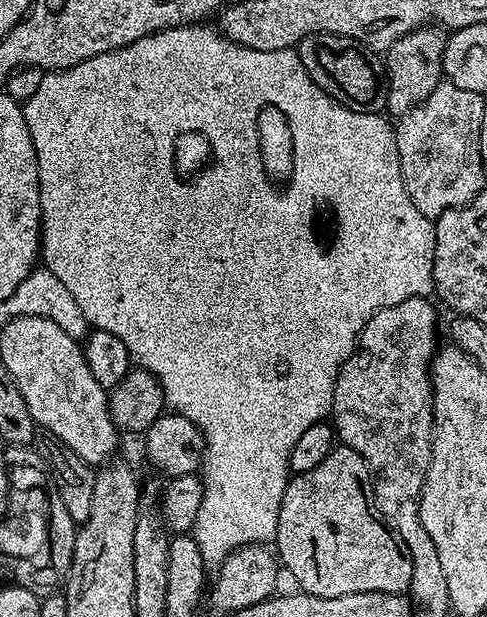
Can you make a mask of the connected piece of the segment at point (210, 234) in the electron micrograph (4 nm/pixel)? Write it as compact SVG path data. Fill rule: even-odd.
M184 26L184 27L182 27L182 28L164 28L164 29L163 29L163 31L162 31L162 32L157 32L157 33L155 33L155 35L153 35L153 36L146 36L146 37L145 37L145 38L141 38L141 39L140 39L140 40L138 40L138 41L137 41L137 42L133 42L133 43L132 43L132 44L130 44L130 45L129 45L129 46L125 46L125 47L124 47L124 48L118 48L118 49L117 49L117 50L113 50L113 51L112 51L112 52L106 52L106 53L105 53L105 54L97 54L97 55L96 55L96 56L94 56L94 57L93 57L93 58L89 58L89 59L88 59L88 60L86 60L86 61L85 61L85 62L81 62L81 63L80 63L80 64L78 64L78 65L77 65L77 66L73 66L73 67L72 67L72 68L64 68L64 69L63 69L63 71L61 71L61 72L49 72L49 73L46 73L46 74L44 74L44 76L43 76L43 77L42 77L42 78L41 78L41 86L37 86L37 90L36 90L36 92L35 92L35 93L34 93L34 94L33 94L33 98L29 98L29 99L28 99L28 100L24 100L24 101L22 101L22 104L21 104L21 107L22 107L22 109L23 109L23 117L24 117L24 118L25 118L25 126L29 126L29 134L30 134L30 135L31 135L31 137L32 137L32 138L33 138L33 150L34 150L34 151L35 151L35 153L36 153L36 154L37 154L37 178L38 178L38 179L39 179L39 193L40 193L40 194L41 194L41 222L40 222L40 223L39 223L39 231L40 231L40 233L41 233L41 264L42 264L42 267L44 267L44 268L48 268L48 269L49 269L49 270L51 270L51 271L52 271L52 272L53 272L53 274L55 274L55 275L56 275L56 276L57 276L57 277L58 277L58 279L59 279L59 280L60 280L60 281L62 281L62 284L63 284L63 285L64 285L64 286L65 286L65 287L66 287L66 289L68 289L68 290L69 290L69 291L70 291L70 293L71 293L71 294L73 294L73 296L74 296L74 297L75 297L75 298L76 298L76 300L77 300L77 303L78 303L78 305L79 305L79 306L81 306L81 311L82 311L82 313L83 313L83 315L84 315L84 316L85 316L85 318L86 318L86 319L87 319L87 322L88 322L88 325L90 325L90 327L91 327L91 328L92 328L92 329L95 329L95 330L98 330L98 331L101 331L101 332L108 332L108 333L109 333L109 334L113 334L113 335L115 335L115 337L117 337L117 338L121 338L121 342L125 342L125 346L126 346L126 347L127 347L127 349L128 349L128 350L129 350L129 354L130 354L130 355L131 355L131 358L132 358L132 361L134 361L134 363L135 363L135 364L136 364L136 365L138 365L138 367L140 367L140 368L144 368L144 369L145 369L145 370L149 370L149 374L153 374L153 375L154 375L154 376L155 376L155 377L156 377L156 378L157 378L157 382L161 382L161 390L162 390L162 391L163 391L163 399L164 399L164 401L165 401L165 404L166 404L166 407L167 407L167 408L168 408L168 409L170 409L170 411L173 411L173 412L175 412L175 413L177 413L177 414L178 414L178 415L179 415L179 416L184 416L184 417L185 417L185 418L189 418L189 422L193 422L193 423L194 423L194 424L196 424L196 426L197 426L197 427L199 427L199 428L200 428L200 430L202 430L202 432L203 432L203 440L204 440L204 442L205 442L205 443L207 443L207 449L206 449L206 450L205 450L205 451L204 451L204 452L203 452L203 463L202 463L202 465L201 465L201 479L202 479L202 481L203 481L203 483L204 483L204 485L205 485L205 487L204 487L204 490L203 490L203 497L202 497L202 498L201 498L201 510L197 510L197 518L196 518L196 519L195 519L195 527L194 527L194 529L193 529L193 535L194 535L194 537L195 537L195 541L196 541L196 542L197 542L197 546L201 546L201 558L202 558L202 559L203 559L203 560L204 560L204 561L205 561L205 563L206 563L206 564L208 564L208 565L209 565L209 566L218 566L218 565L220 565L220 564L222 564L222 563L223 563L223 561L224 561L224 560L226 560L226 559L227 559L227 557L228 557L228 556L230 556L230 555L231 555L231 553L232 553L232 552L235 552L235 551L236 551L236 550L237 550L237 549L239 549L239 548L243 548L243 547L245 547L245 545L247 545L247 544L262 544L262 545L266 545L266 544L267 544L267 543L268 543L268 542L271 542L271 541L274 541L274 539L275 539L275 535L276 535L276 534L277 534L277 518L278 518L278 517L279 517L279 515L280 515L280 514L281 514L281 498L282 498L282 497L283 497L283 495L284 495L284 494L285 494L285 490L286 490L286 489L287 489L287 482L288 482L288 479L289 479L289 477L290 477L290 476L291 476L291 475L292 475L292 470L291 470L291 451L292 451L292 450L293 450L293 446L297 446L297 441L298 441L298 440L299 440L299 439L301 439L301 434L305 434L305 430L309 430L309 426L313 426L313 425L314 425L314 424L318 424L318 423L320 423L320 421L322 421L322 420L323 420L323 419L324 419L324 417L326 417L326 416L327 416L327 415L328 415L328 413L330 413L330 410L331 410L331 403L332 403L332 402L333 402L333 390L334 390L334 389L335 389L335 383L336 383L336 382L337 382L337 374L338 374L338 373L339 373L339 371L340 371L340 370L341 370L341 366L342 366L342 365L343 365L343 363L345 363L345 362L346 362L346 360L348 360L348 358L349 358L349 357L350 357L350 356L351 356L351 355L353 355L353 353L355 353L355 350L356 350L356 347L357 347L357 345L358 345L358 344L359 344L359 343L360 343L360 340L361 340L361 337L362 337L362 335L363 335L363 327L364 327L364 326L365 326L365 325L367 325L367 323L368 323L368 322L369 322L369 318L373 318L373 314L377 314L377 313L378 313L378 312L380 312L380 310L381 310L381 309L383 309L383 308L388 308L388 307L389 307L389 306L397 306L397 302L405 302L405 298L413 298L413 297L414 297L414 296L426 296L426 297L430 297L430 296L431 296L431 295L432 295L432 293L434 293L434 290L435 290L435 283L434 283L434 282L433 282L433 258L434 258L434 257L435 257L435 226L434 226L434 223L433 223L433 220L432 220L432 217L430 217L430 216L426 216L426 215L425 215L425 214L421 214L421 210L417 210L417 206L413 206L413 202L412 202L412 201L411 201L411 199L410 199L410 198L409 198L409 194L408 194L408 193L407 193L407 191L406 191L406 190L405 190L405 182L404 182L404 181L403 181L403 175L402 175L402 174L401 174L401 158L400 158L400 157L399 157L399 155L398 155L398 154L397 154L397 142L396 142L396 141L395 141L395 129L394 129L394 127L393 127L393 124L392 124L392 121L391 121L391 120L390 120L390 119L387 119L387 120L388 120L388 121L387 121L387 120L382 120L382 119L383 119L383 118L384 118L384 117L383 117L383 116L382 116L382 115L380 115L380 113L377 113L377 112L350 112L350 111L349 111L349 109L348 109L348 108L347 108L347 107L346 107L346 106L344 106L344 105L343 105L343 104L342 104L342 102L341 102L341 101L339 101L339 100L337 100L337 99L335 99L335 97L334 97L334 96L330 96L330 95L329 95L329 94L325 94L325 90L321 90L321 89L320 89L320 88L319 88L319 87L318 87L318 86L317 86L317 85L316 85L316 84L315 84L315 83L314 83L314 82L313 82L313 78L309 78L309 74L308 74L308 73L307 73L307 72L306 72L306 70L305 70L305 66L304 66L304 65L303 65L303 63L302 63L302 62L301 62L301 58L300 58L300 57L299 57L299 54L298 54L298 51L296 51L296 49L295 49L295 48L286 48L286 49L285 49L285 50L249 50L249 49L248 49L248 48L246 48L246 47L245 47L245 46L241 46L241 45L240 45L240 44L234 44L234 42L233 42L233 41L232 41L232 40L229 40L229 39L227 39L227 37L226 37L226 36L224 36L224 35L222 35L222 34L220 34L220 33L219 33L219 32L218 32L218 31L216 31L216 29L215 29L215 28L214 28L214 27L211 27L211 28L212 28L212 29L211 29L211 28L203 28L203 27L207 27L207 26ZM319 200L335 200L335 240L331 240L331 241L327 241L327 240L325 240L325 241L323 241L323 242L322 242L322 244L321 244L321 246L322 246L322 248L319 248L319 236L318 236L318 234L317 234L317 233L315 233L315 232L313 232L313 216L315 216L315 215L317 215L317 214L318 214L318 212L319 212Z

